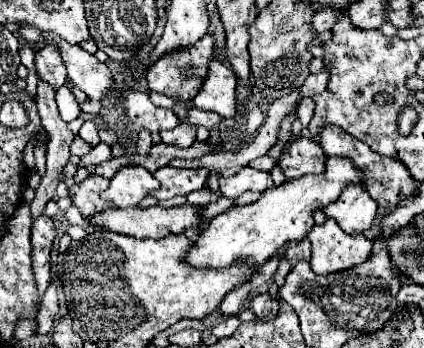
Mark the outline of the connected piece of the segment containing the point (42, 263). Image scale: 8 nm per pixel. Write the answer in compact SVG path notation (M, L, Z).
M40 216L32 221L30 238L32 269L34 269L40 295L44 295L46 287L50 285L50 249L52 249L54 237L56 237L56 231L50 217Z

